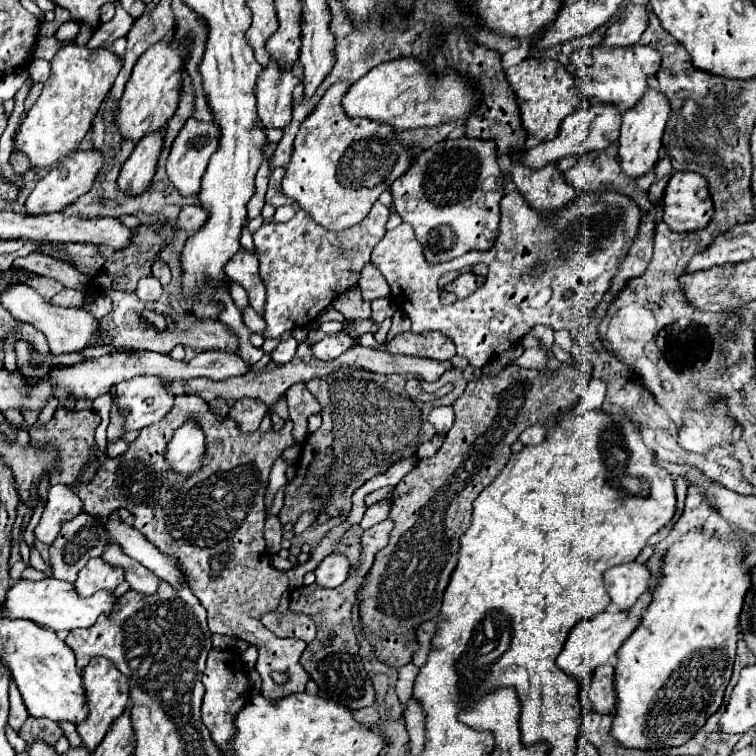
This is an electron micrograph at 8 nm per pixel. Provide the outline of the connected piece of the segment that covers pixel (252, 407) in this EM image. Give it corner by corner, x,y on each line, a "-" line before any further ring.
252,399
236,401
228,413
228,417
232,417
242,431
256,431
264,415
266,415
266,405
262,401
252,401

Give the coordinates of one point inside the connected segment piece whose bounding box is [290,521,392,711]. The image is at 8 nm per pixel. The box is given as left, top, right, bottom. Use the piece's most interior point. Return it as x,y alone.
332,660

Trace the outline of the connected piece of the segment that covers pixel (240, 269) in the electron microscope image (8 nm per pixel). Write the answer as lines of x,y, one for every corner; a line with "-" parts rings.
240,249
226,265
224,265
224,273
230,281
238,281
250,299
250,305
258,311
258,315
262,315
264,309
264,285
260,281
258,275
258,261
256,255
248,249

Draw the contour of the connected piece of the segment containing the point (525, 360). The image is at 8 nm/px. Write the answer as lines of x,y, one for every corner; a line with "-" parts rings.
532,347
532,349
526,349
522,357
516,359
516,363
520,367
534,367
534,369
540,369
544,371
548,367
548,361
546,361
546,349
544,347

